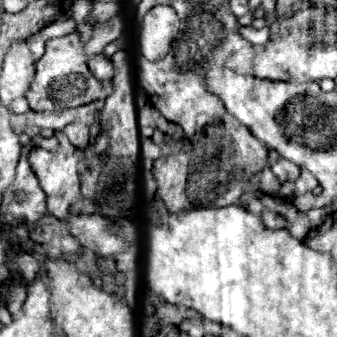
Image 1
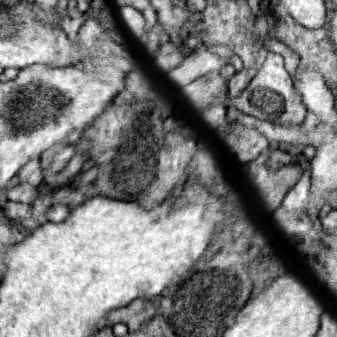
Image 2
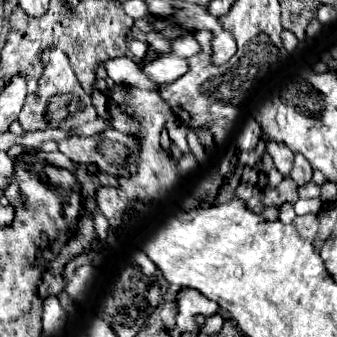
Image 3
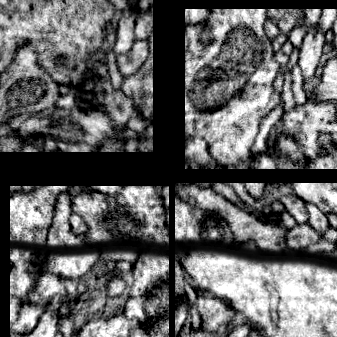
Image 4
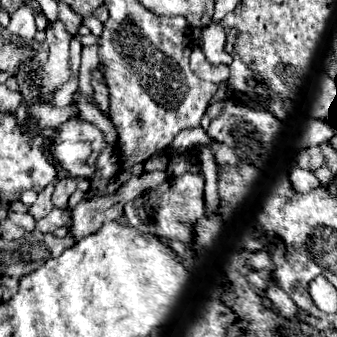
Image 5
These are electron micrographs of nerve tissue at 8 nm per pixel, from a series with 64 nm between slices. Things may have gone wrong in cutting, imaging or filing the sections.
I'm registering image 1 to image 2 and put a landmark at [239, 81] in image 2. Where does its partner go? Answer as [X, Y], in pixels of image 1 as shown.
[102, 69]

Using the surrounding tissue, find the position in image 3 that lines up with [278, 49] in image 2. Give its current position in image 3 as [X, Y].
[58, 44]

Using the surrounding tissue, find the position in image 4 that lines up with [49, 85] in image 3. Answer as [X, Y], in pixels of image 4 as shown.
[15, 72]

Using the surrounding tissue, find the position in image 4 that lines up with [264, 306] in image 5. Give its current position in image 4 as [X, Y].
[58, 327]

